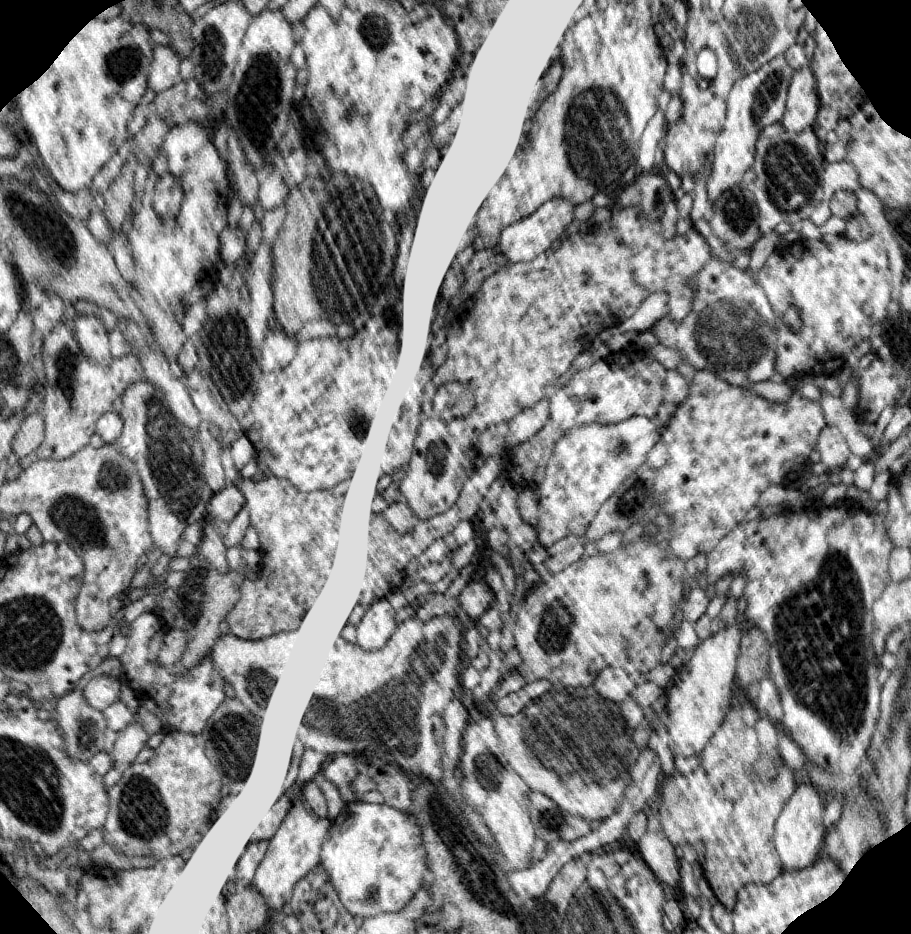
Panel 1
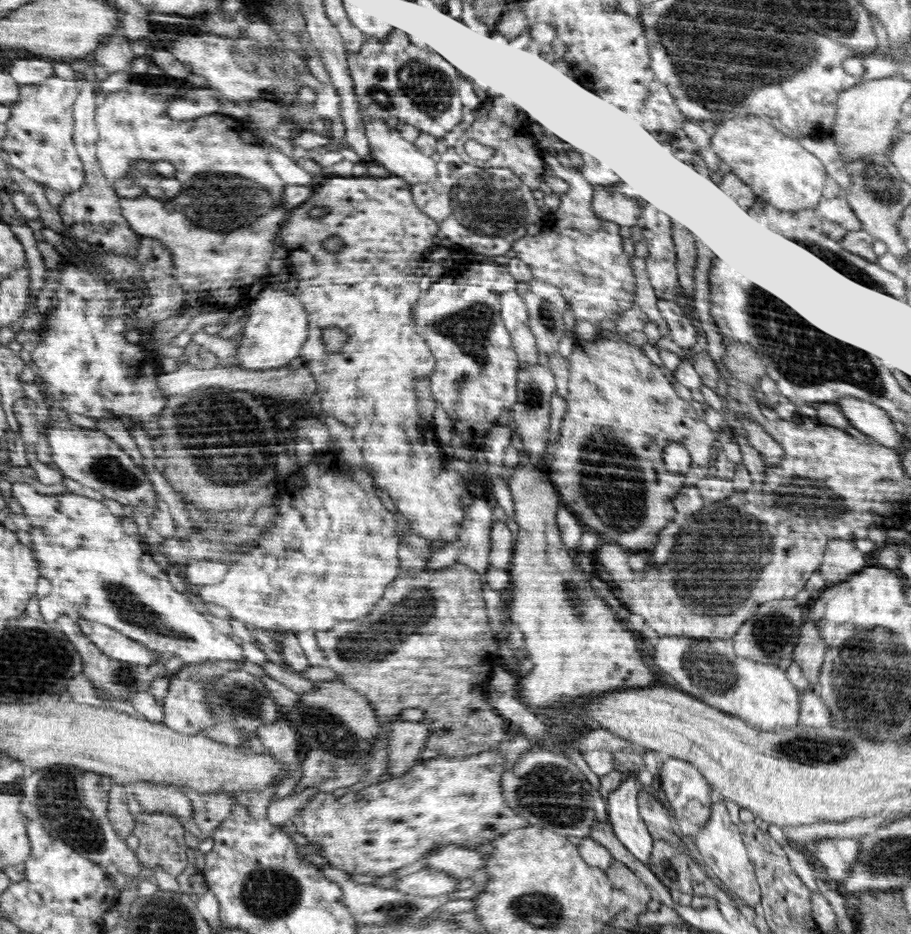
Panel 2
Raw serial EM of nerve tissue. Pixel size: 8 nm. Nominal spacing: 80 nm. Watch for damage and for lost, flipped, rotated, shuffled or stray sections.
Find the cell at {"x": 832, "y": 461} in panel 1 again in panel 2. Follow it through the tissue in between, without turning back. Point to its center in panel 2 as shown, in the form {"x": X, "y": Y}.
{"x": 614, "y": 207}

